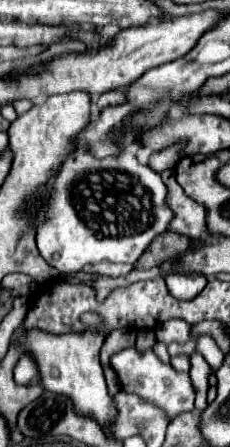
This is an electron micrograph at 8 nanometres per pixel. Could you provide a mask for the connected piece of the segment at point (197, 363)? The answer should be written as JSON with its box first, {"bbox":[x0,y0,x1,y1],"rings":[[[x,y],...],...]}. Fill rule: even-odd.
{"bbox":[190,353,212,411],"rings":[[[192,353],[190,355],[190,379],[192,379],[192,387],[196,391],[196,409],[198,411],[202,411],[208,405],[206,391],[208,391],[210,373],[212,373],[212,367],[208,365],[208,361],[200,353]]]}

